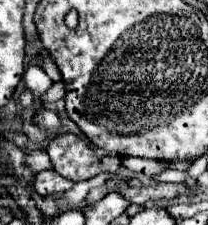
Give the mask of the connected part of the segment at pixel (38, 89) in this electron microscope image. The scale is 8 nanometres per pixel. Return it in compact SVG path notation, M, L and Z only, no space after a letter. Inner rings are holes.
M31 61L25 67L23 81L25 81L25 89L31 91L33 97L39 99L39 101L41 101L41 95L45 95L53 85L53 81L47 77L47 73L41 69L41 65L37 61Z

